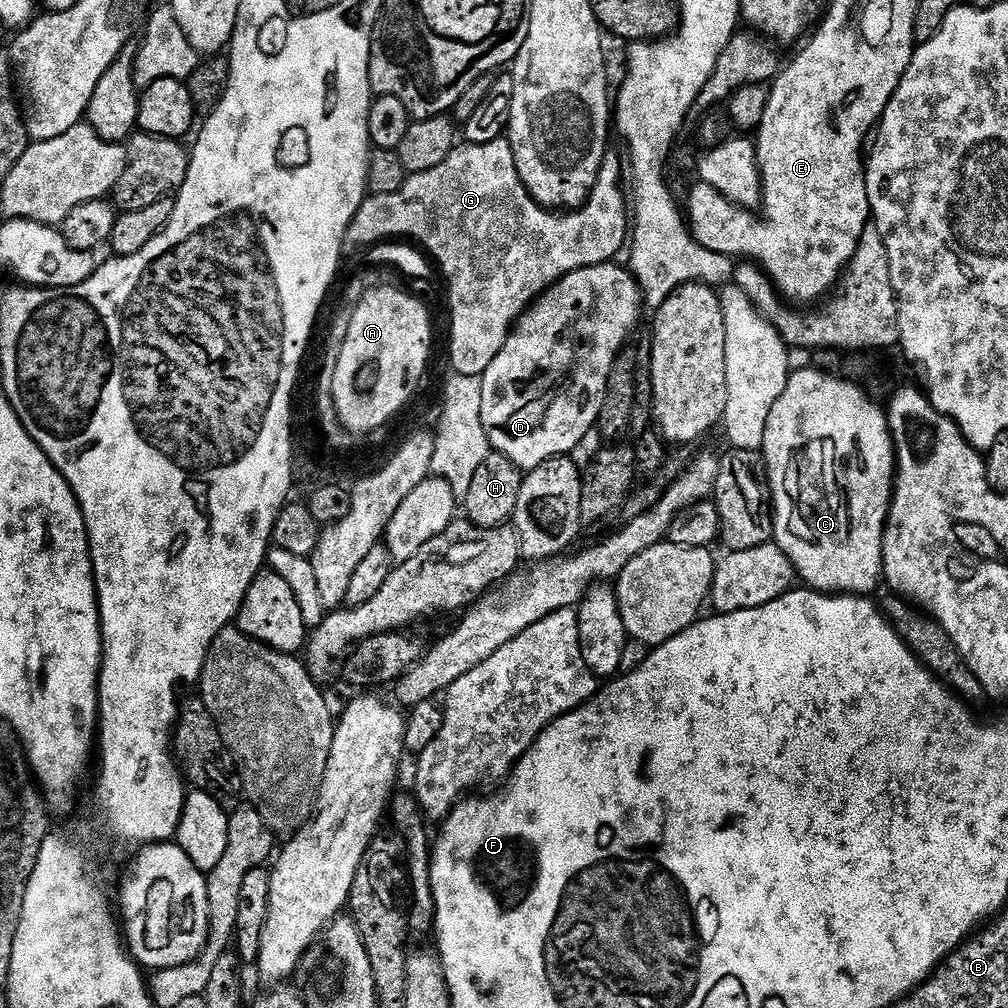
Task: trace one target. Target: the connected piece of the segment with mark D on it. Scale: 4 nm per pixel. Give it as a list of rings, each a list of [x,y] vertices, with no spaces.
[[[609,262],[599,264],[593,268],[583,268],[577,272],[572,272],[569,276],[563,276],[560,281],[553,284],[513,324],[512,332],[506,338],[498,358],[494,358],[494,362],[490,362],[490,366],[486,369],[483,376],[479,377],[482,382],[482,426],[486,430],[486,438],[491,451],[501,452],[514,466],[521,470],[531,470],[542,466],[542,462],[546,462],[555,456],[569,455],[578,442],[585,437],[586,432],[590,431],[591,428],[597,427],[600,411],[602,410],[602,402],[606,398],[606,386],[610,378],[610,370],[617,358],[620,357],[621,352],[624,351],[626,345],[631,341],[628,339],[631,338],[632,331],[635,330],[636,323],[640,320],[640,308],[642,309],[642,293],[639,284],[636,283],[636,277],[632,275],[627,267],[619,268],[618,265],[619,263]]]

